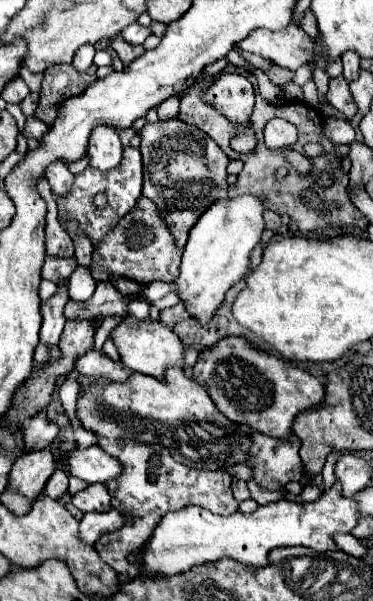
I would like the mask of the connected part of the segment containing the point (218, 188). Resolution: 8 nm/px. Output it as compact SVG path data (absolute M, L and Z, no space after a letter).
M181 120L153 122L141 130L143 154L143 196L153 200L161 218L169 224L175 244L183 248L187 234L209 204L227 198L227 164L225 152L199 128Z

